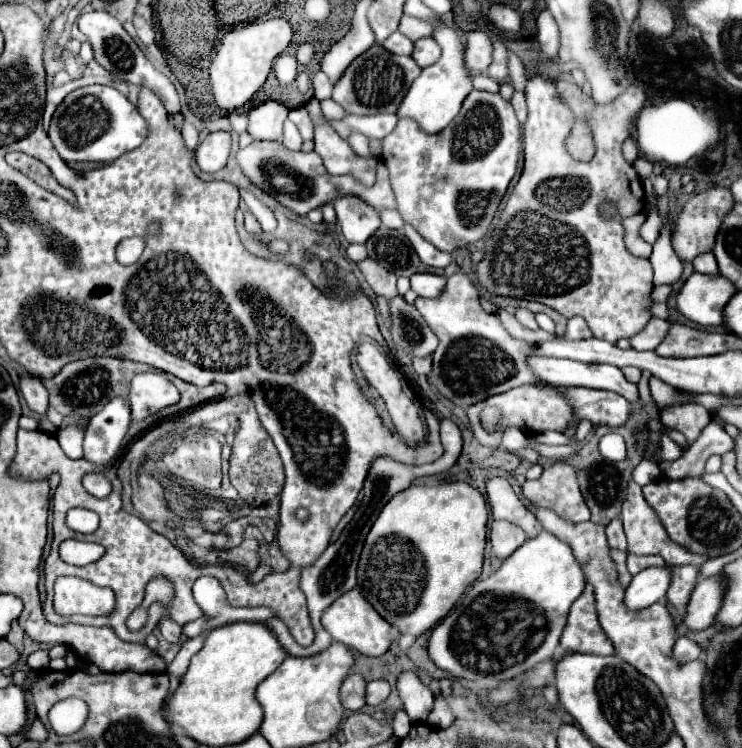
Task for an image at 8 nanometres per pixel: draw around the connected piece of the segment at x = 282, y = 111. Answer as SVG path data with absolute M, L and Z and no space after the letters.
M264 102L248 112L248 134L254 140L280 142L282 124L288 116L288 108L280 102Z

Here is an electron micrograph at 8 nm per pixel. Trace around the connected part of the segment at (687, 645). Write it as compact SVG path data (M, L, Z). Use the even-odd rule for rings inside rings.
M686 636L678 638L676 644L674 644L674 658L676 658L678 662L698 660L700 654L702 654L702 648L700 648L694 640L690 640L690 638L686 638Z

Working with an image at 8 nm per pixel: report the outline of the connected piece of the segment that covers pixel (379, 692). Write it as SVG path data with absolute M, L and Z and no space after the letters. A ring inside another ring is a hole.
M374 680L368 682L368 690L366 690L366 704L368 706L380 706L390 694L390 684L386 680Z

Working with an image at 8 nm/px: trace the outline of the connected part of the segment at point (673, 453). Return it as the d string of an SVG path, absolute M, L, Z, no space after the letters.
M662 434L660 440L658 440L658 458L660 458L660 462L676 460L676 458L680 458L680 454L682 454L682 448L676 442L672 442L666 434Z

